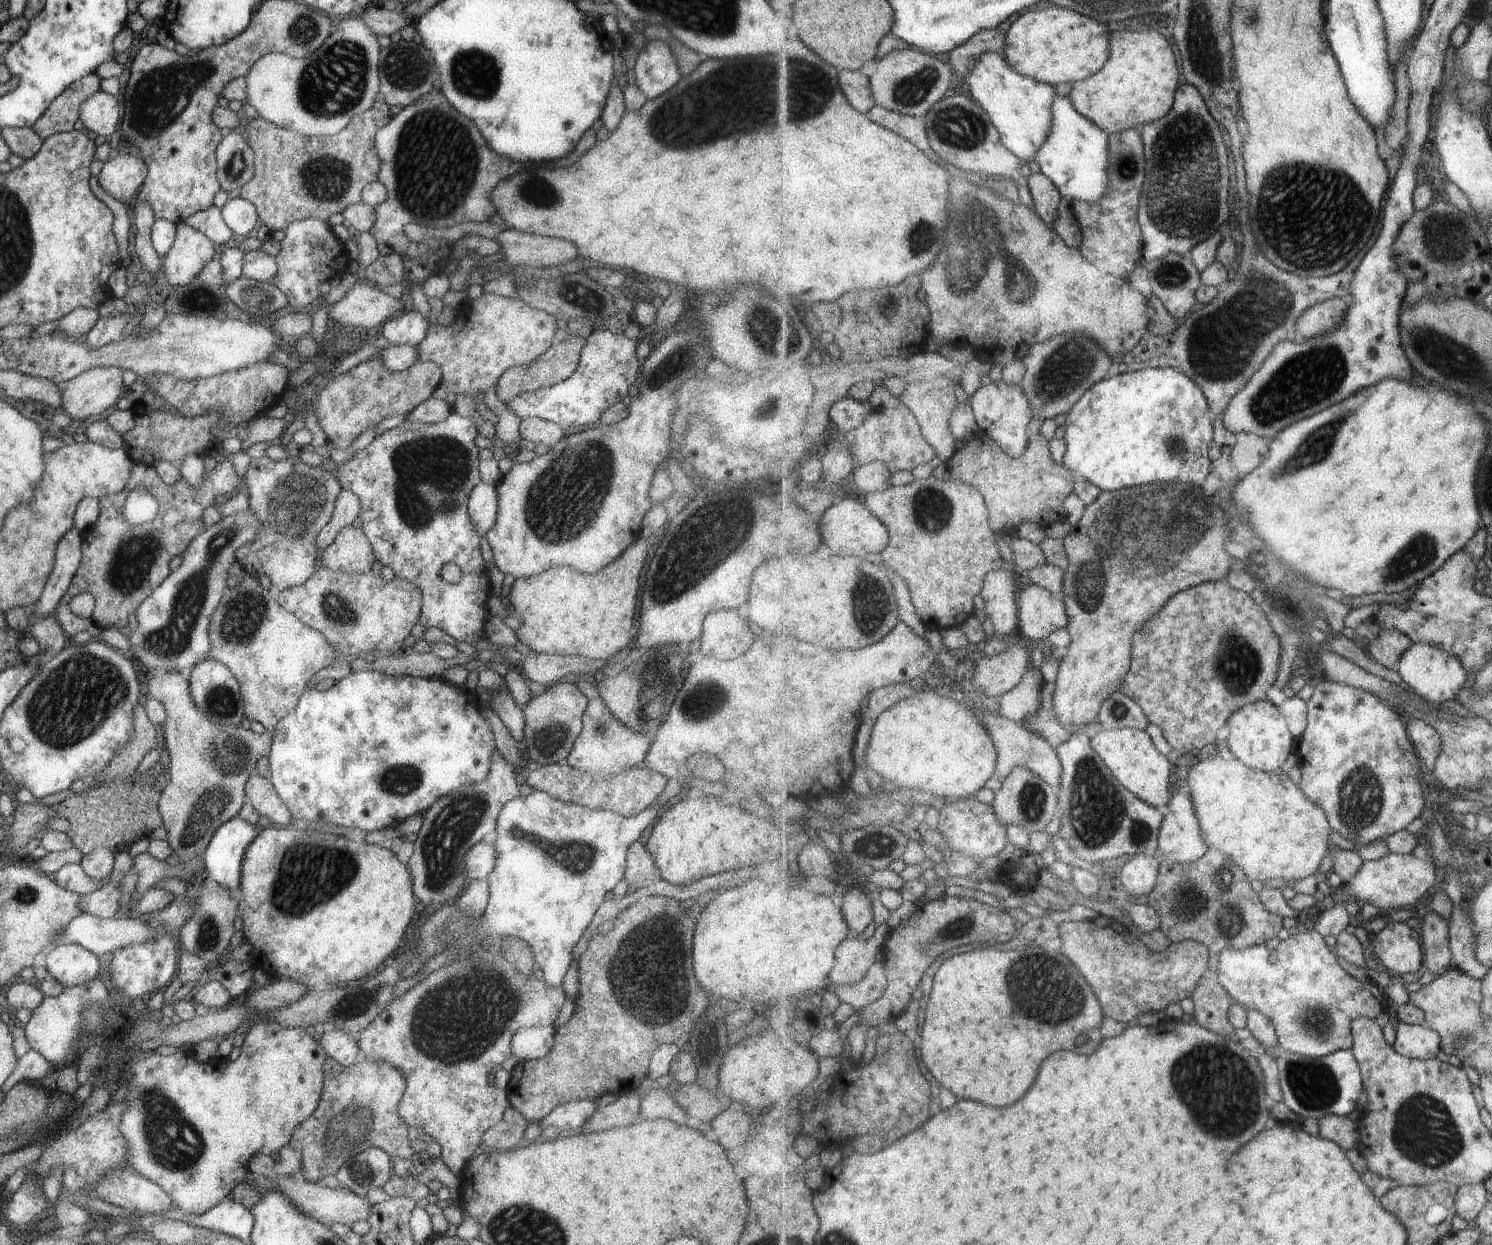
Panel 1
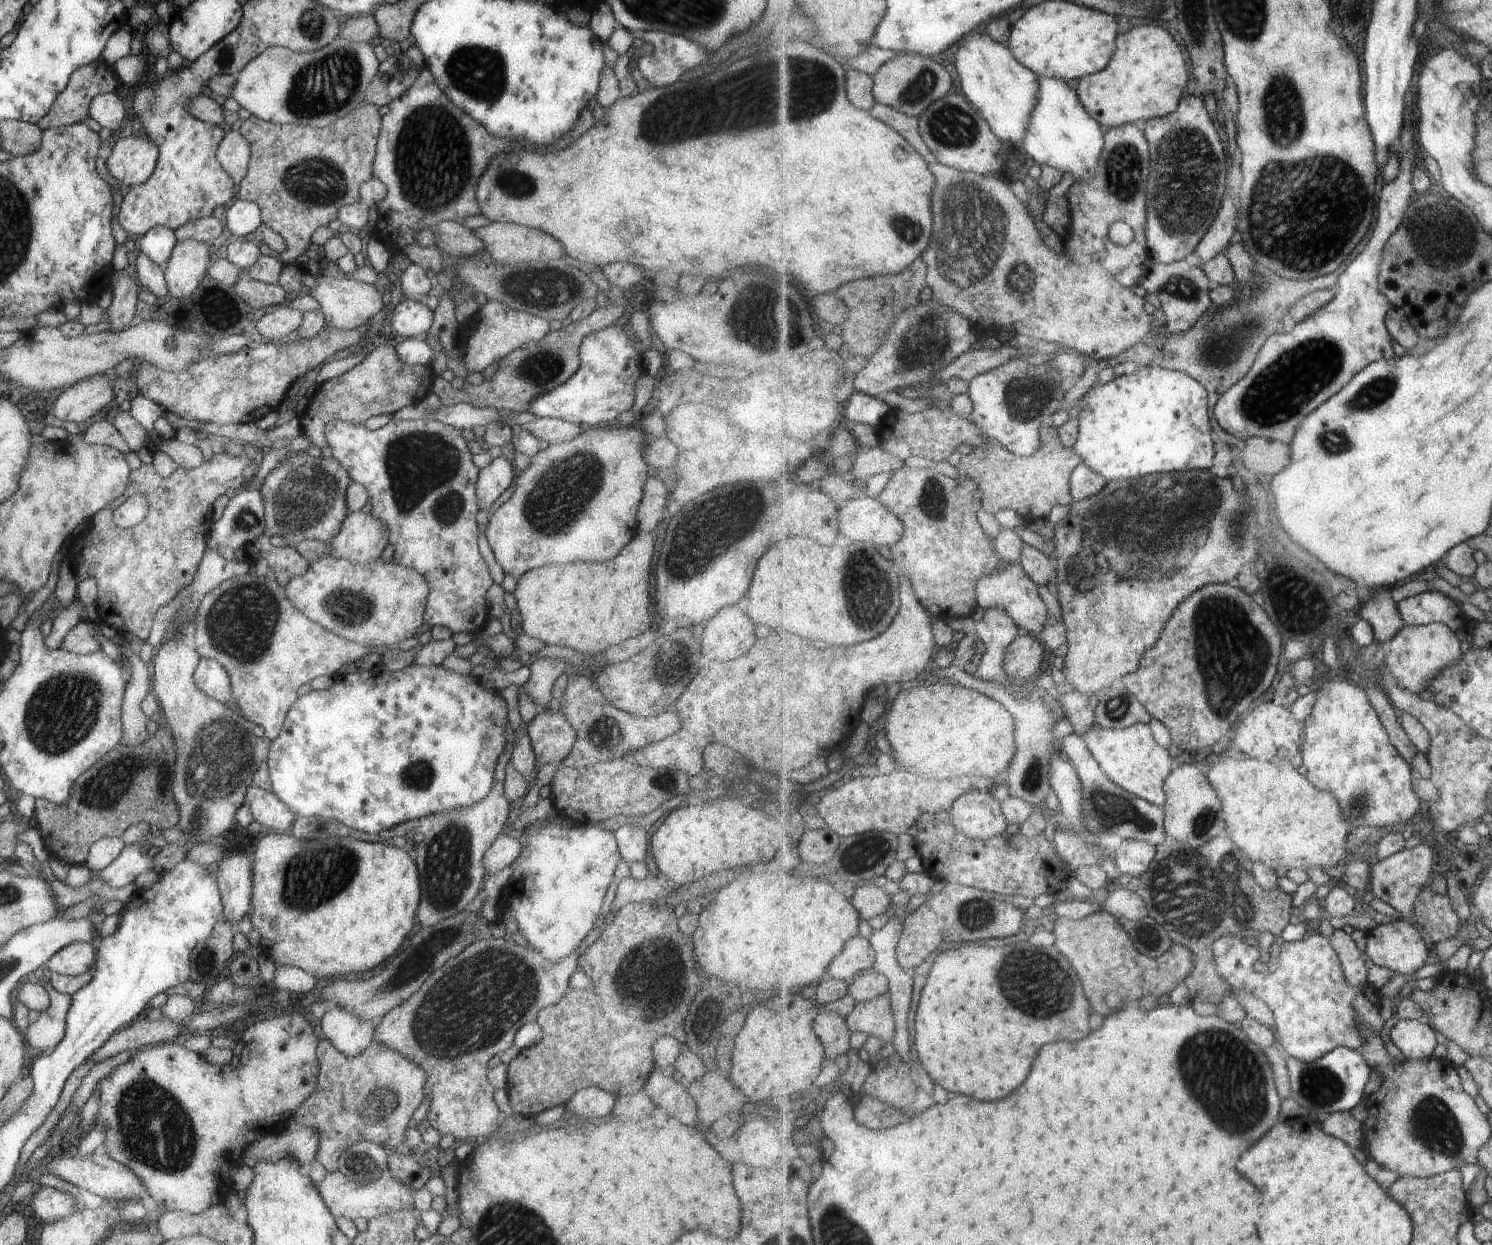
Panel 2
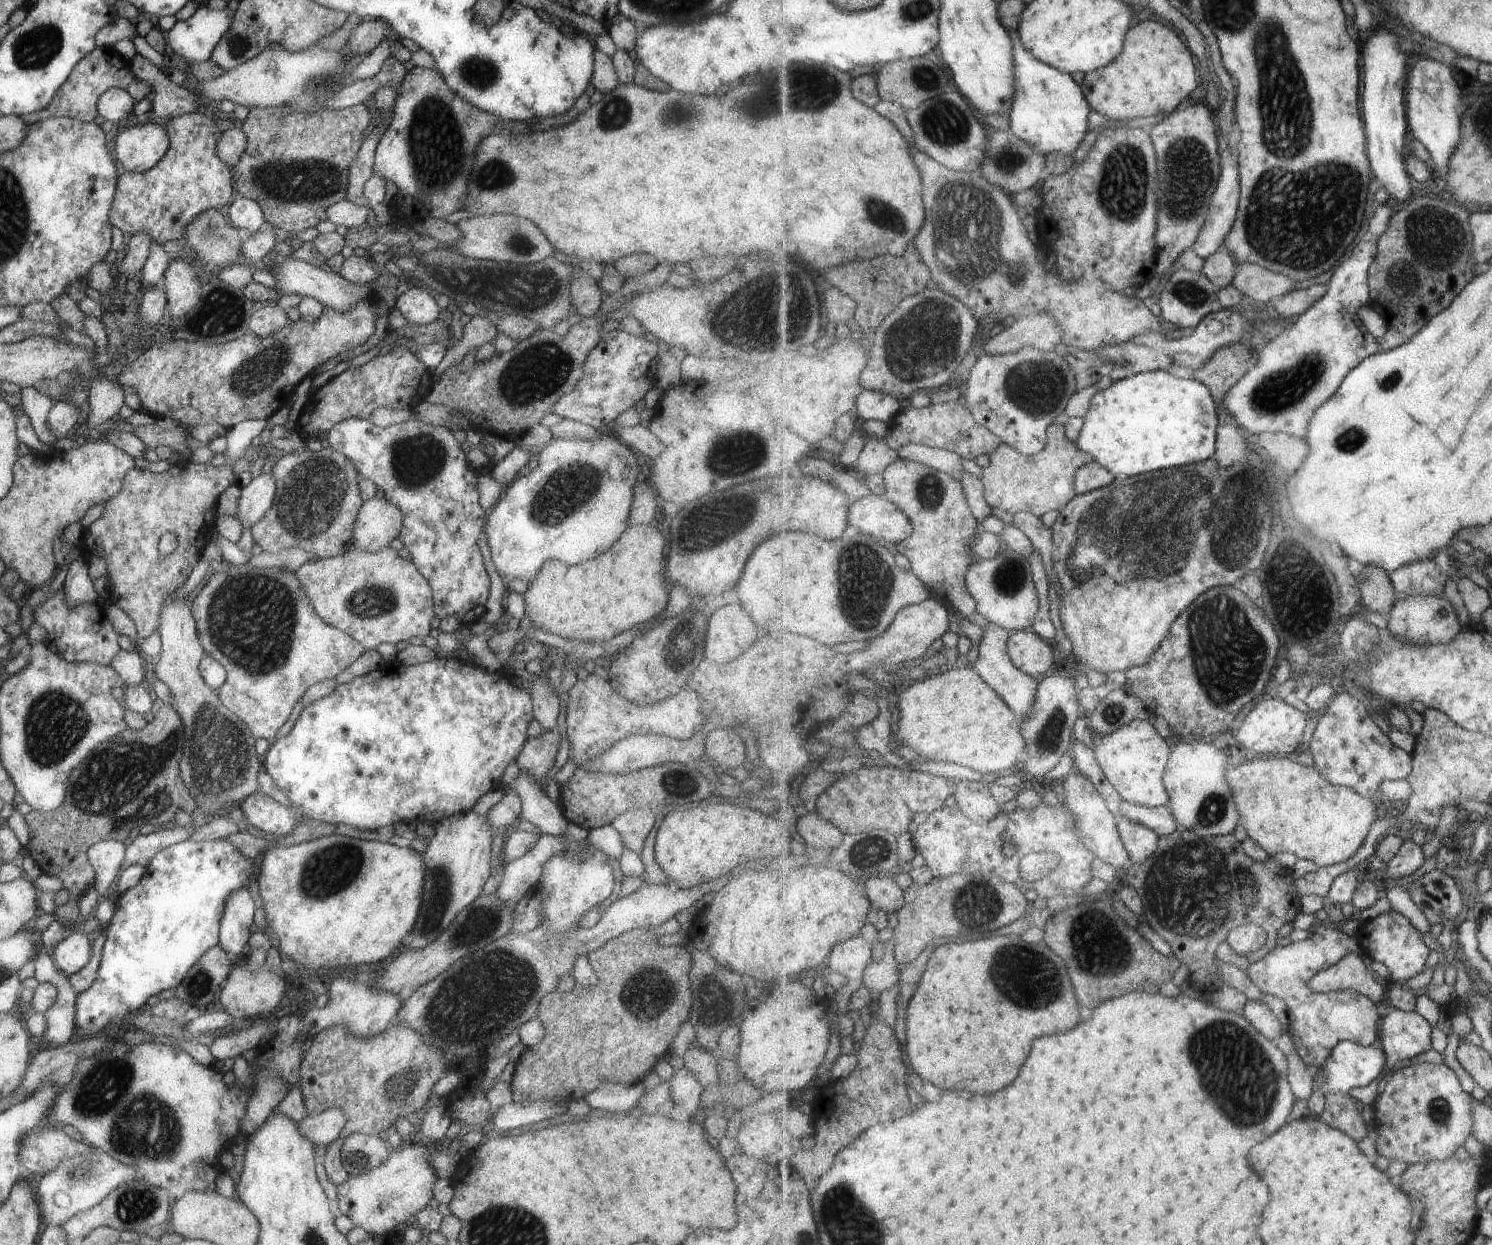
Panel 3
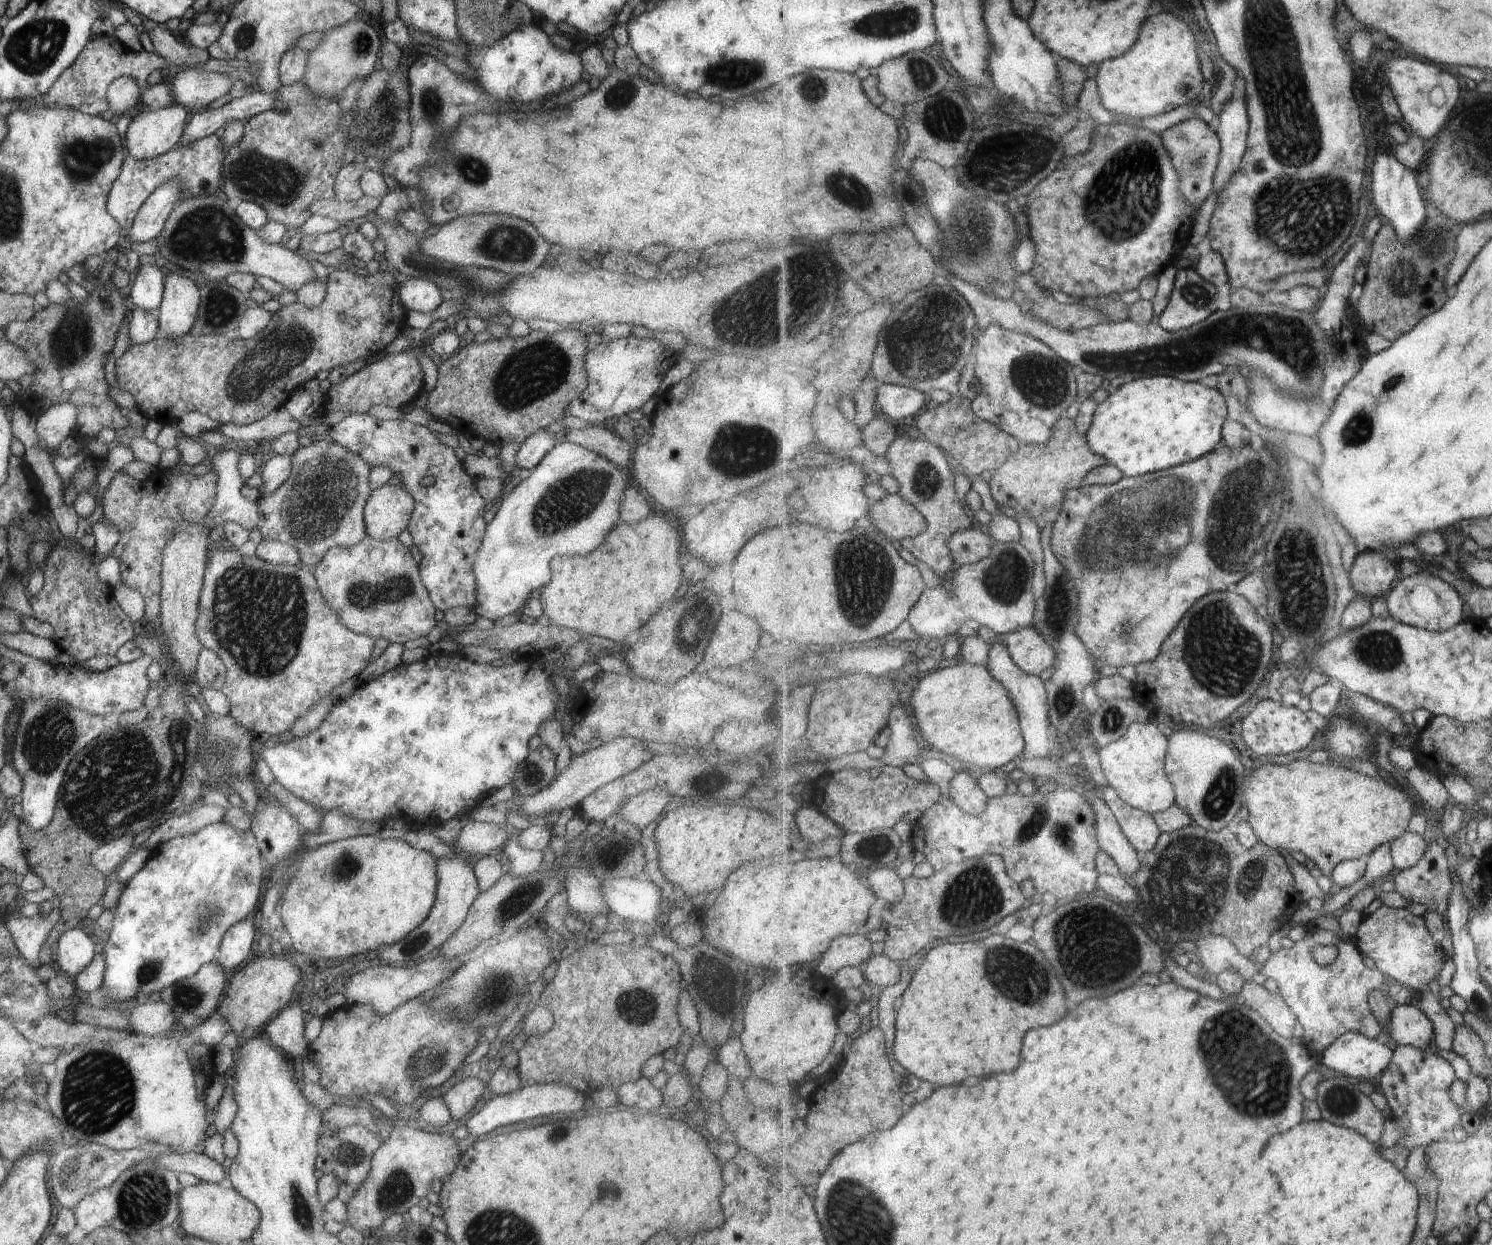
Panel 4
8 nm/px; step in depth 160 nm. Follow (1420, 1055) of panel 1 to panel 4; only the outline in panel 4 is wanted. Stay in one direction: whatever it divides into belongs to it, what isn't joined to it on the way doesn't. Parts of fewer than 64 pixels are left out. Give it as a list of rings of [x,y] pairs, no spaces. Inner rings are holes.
[[[1394,1004],[1388,1033],[1397,1046],[1409,1045],[1428,1052],[1434,1048],[1433,1021],[1413,1004]]]

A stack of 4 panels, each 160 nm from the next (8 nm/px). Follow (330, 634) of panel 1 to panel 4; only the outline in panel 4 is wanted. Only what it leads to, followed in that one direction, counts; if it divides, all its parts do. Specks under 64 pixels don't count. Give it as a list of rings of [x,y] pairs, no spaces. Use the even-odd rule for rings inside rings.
[[[365,535],[357,544],[328,548],[311,571],[326,605],[335,611],[341,624],[355,634],[403,644],[406,640],[426,636],[438,624],[433,620],[435,608],[421,582],[418,563],[411,557],[409,548],[397,539],[378,541]]]

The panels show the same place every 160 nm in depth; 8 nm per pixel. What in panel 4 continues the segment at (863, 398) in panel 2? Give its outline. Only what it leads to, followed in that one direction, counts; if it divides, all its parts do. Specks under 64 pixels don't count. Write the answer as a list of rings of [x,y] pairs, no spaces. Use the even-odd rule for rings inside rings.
[[[880,385],[876,392],[879,414],[892,418],[897,424],[919,415],[929,401],[929,394],[899,385]]]

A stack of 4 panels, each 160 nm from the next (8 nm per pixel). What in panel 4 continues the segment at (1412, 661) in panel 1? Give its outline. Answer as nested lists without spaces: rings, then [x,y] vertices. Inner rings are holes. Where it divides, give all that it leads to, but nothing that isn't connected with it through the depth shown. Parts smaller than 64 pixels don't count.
[[[1429,572],[1399,579],[1385,596],[1385,600],[1391,616],[1405,624],[1428,631],[1448,631],[1465,619],[1466,604],[1460,592],[1446,580]]]

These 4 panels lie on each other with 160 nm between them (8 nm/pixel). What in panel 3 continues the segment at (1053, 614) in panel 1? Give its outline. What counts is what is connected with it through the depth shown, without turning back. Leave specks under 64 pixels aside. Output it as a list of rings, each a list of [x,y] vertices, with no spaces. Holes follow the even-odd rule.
[[[1007,547],[994,559],[975,560],[965,577],[968,591],[977,601],[978,612],[989,622],[1007,630],[1032,630],[1040,612],[1040,596],[1030,559]]]

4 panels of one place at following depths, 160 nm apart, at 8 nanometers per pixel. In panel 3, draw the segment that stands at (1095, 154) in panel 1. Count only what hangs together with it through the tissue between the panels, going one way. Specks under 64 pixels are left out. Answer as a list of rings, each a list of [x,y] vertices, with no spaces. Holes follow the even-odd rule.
[[[1009,32],[1014,44],[1016,62],[1016,95],[1009,118],[1011,131],[1041,155],[1072,155],[1090,130],[1089,114],[1092,108],[1081,86],[1071,79],[1071,74],[1033,56],[1024,47],[1019,32]]]

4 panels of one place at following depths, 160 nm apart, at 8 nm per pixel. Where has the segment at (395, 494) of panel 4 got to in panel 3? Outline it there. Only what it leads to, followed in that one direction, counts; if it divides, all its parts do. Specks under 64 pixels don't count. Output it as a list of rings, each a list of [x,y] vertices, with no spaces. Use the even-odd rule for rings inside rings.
[[[381,496],[364,500],[353,521],[351,548],[377,552],[389,547],[389,542],[397,537],[401,528],[402,516],[399,509]]]

